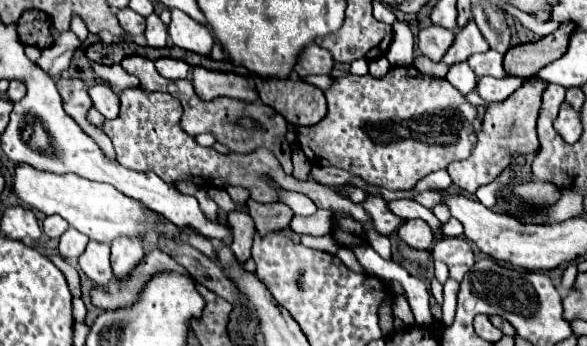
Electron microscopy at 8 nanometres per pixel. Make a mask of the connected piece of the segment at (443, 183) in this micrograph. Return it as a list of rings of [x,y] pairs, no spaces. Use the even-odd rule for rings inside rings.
[[[438,170],[438,172],[432,172],[428,174],[426,178],[422,178],[420,182],[416,182],[416,186],[412,190],[396,190],[396,192],[390,192],[390,198],[412,198],[416,196],[418,192],[424,192],[424,190],[434,190],[434,188],[448,188],[452,184],[450,176],[446,170]]]

